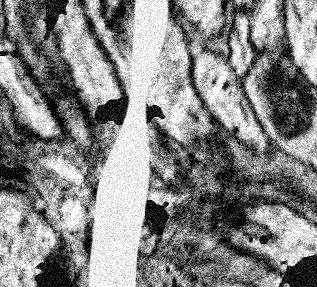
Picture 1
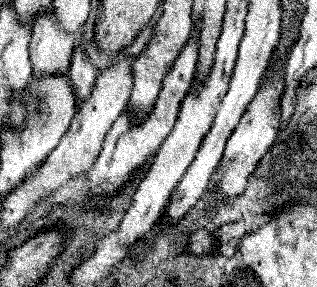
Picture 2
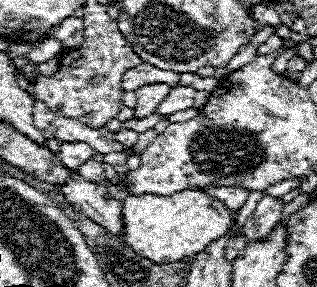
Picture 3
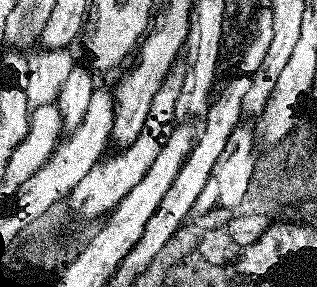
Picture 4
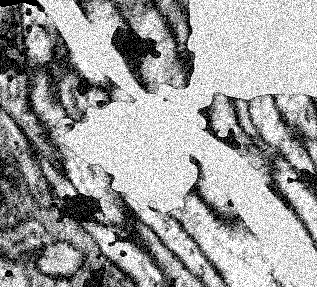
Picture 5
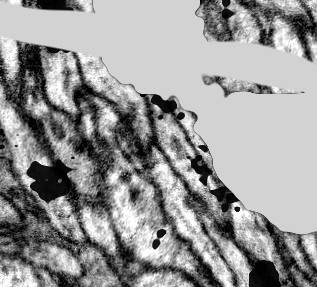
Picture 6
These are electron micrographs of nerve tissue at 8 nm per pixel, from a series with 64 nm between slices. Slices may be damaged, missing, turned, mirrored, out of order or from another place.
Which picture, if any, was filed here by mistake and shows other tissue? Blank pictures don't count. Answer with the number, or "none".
3

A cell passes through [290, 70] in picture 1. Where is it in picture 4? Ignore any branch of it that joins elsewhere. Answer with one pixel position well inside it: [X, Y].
[46, 124]

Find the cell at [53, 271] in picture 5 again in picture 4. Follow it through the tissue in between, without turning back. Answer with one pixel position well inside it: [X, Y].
[216, 246]

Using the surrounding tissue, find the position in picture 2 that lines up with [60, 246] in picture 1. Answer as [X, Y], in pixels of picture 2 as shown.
[239, 247]

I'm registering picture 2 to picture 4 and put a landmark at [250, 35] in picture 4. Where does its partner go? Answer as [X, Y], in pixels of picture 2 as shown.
[250, 35]

